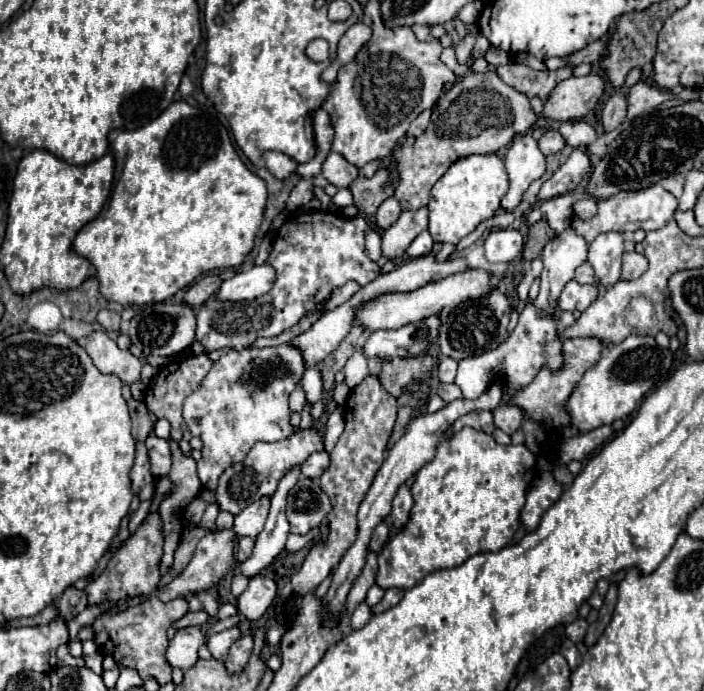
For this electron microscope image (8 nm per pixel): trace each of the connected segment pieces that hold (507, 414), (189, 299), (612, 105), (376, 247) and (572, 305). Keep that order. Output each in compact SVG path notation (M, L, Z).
M500 405L494 411L494 423L504 433L514 435L522 427L522 423L524 423L524 411L520 407L516 407L516 405L510 405L510 407L502 407Z
M204 275L202 279L198 279L198 281L184 293L182 299L184 299L188 305L194 305L194 309L196 309L196 307L200 307L210 295L214 295L214 293L218 291L220 283L222 283L220 275Z
M614 93L608 99L608 103L602 109L602 127L606 133L614 131L626 119L626 107L628 103L626 103L624 93Z
M370 227L366 231L366 253L372 261L378 261L382 257L382 253L380 253L380 231L374 227Z
M568 281L560 295L560 305L564 311L584 311L596 297L598 289L594 285L580 285L576 281Z

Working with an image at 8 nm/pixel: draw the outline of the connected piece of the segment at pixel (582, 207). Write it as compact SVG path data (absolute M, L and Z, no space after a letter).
M580 199L580 201L576 201L572 211L578 217L592 217L594 215L594 199Z

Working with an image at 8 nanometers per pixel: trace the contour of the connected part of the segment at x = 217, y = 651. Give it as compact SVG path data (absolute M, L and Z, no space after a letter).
M234 625L234 627L230 627L230 629L224 629L224 631L220 631L220 633L210 635L206 645L208 645L208 649L210 649L210 653L212 653L214 659L226 661L226 653L228 653L230 645L232 645L238 637L240 637L240 627Z

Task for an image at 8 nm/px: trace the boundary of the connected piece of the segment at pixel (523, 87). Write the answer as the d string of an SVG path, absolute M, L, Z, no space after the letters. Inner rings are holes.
M508 63L508 65L500 65L496 73L504 83L518 89L526 97L540 97L542 101L546 101L554 85L572 75L572 67L568 65L556 71L534 71L522 63Z

